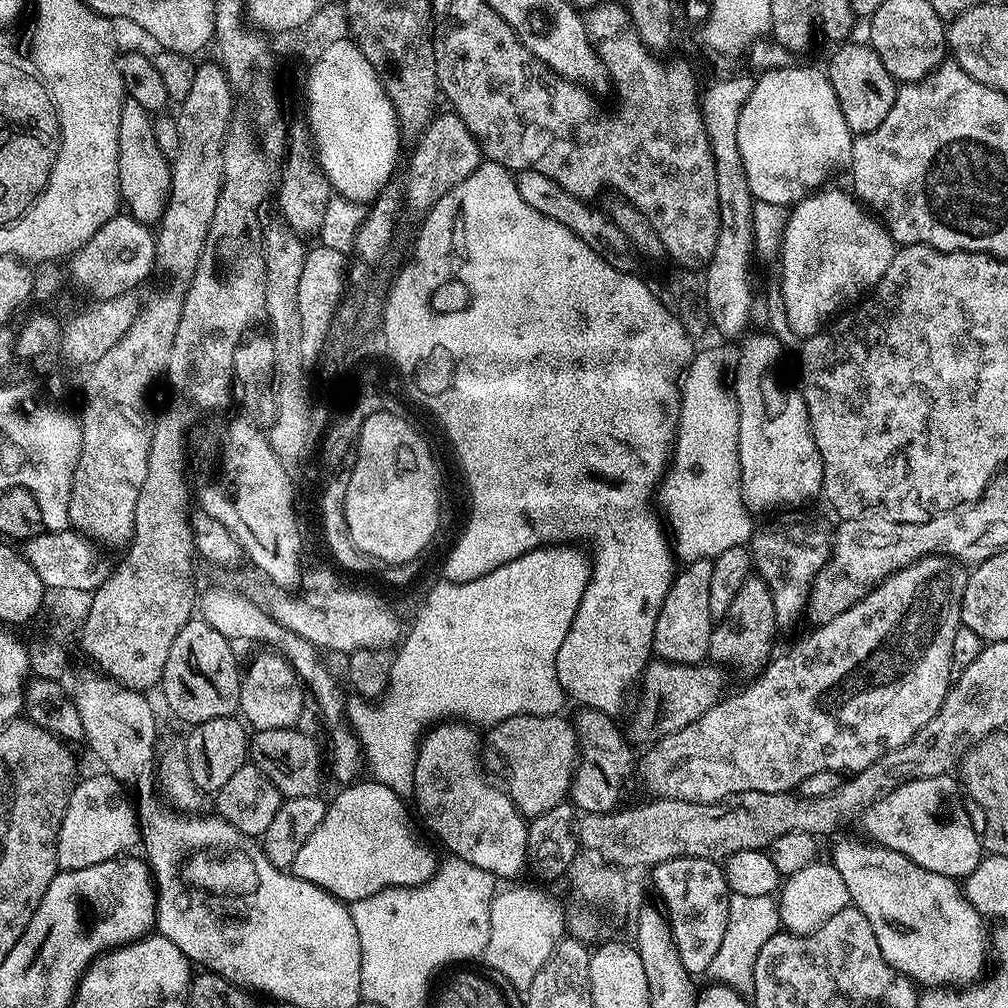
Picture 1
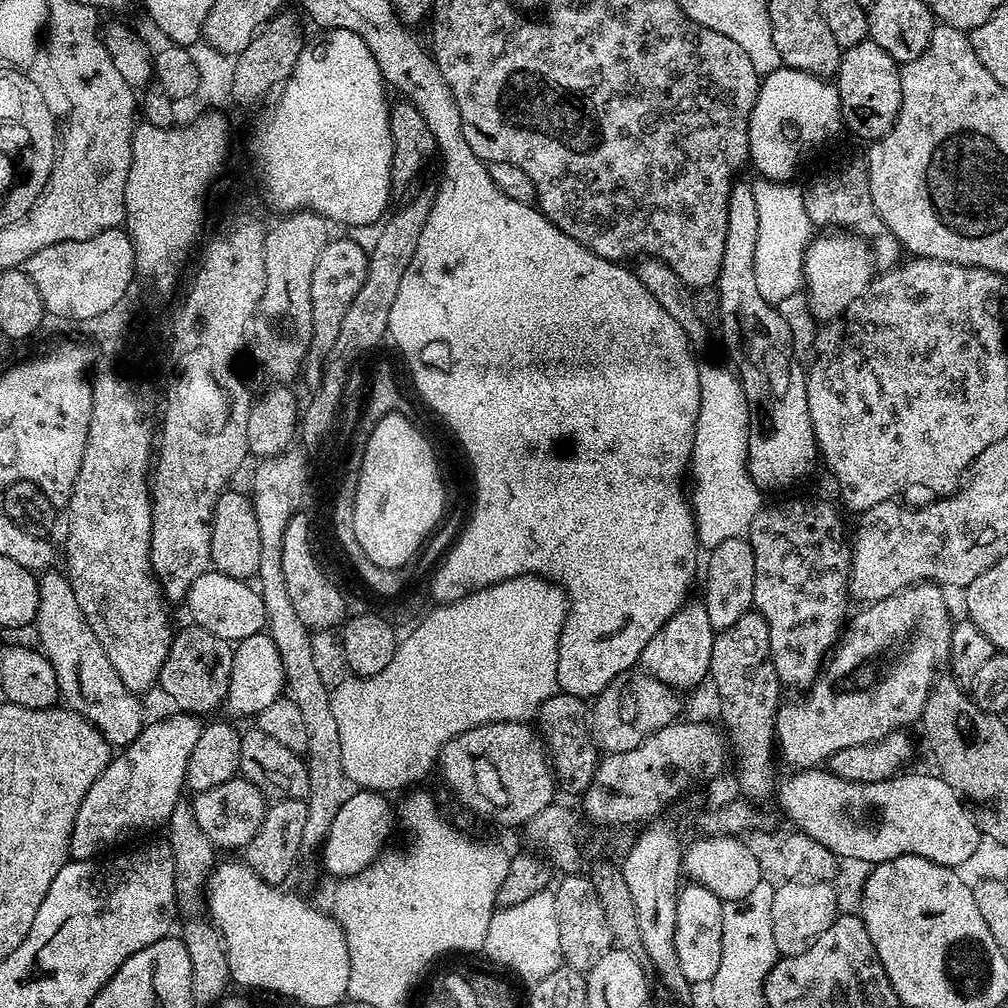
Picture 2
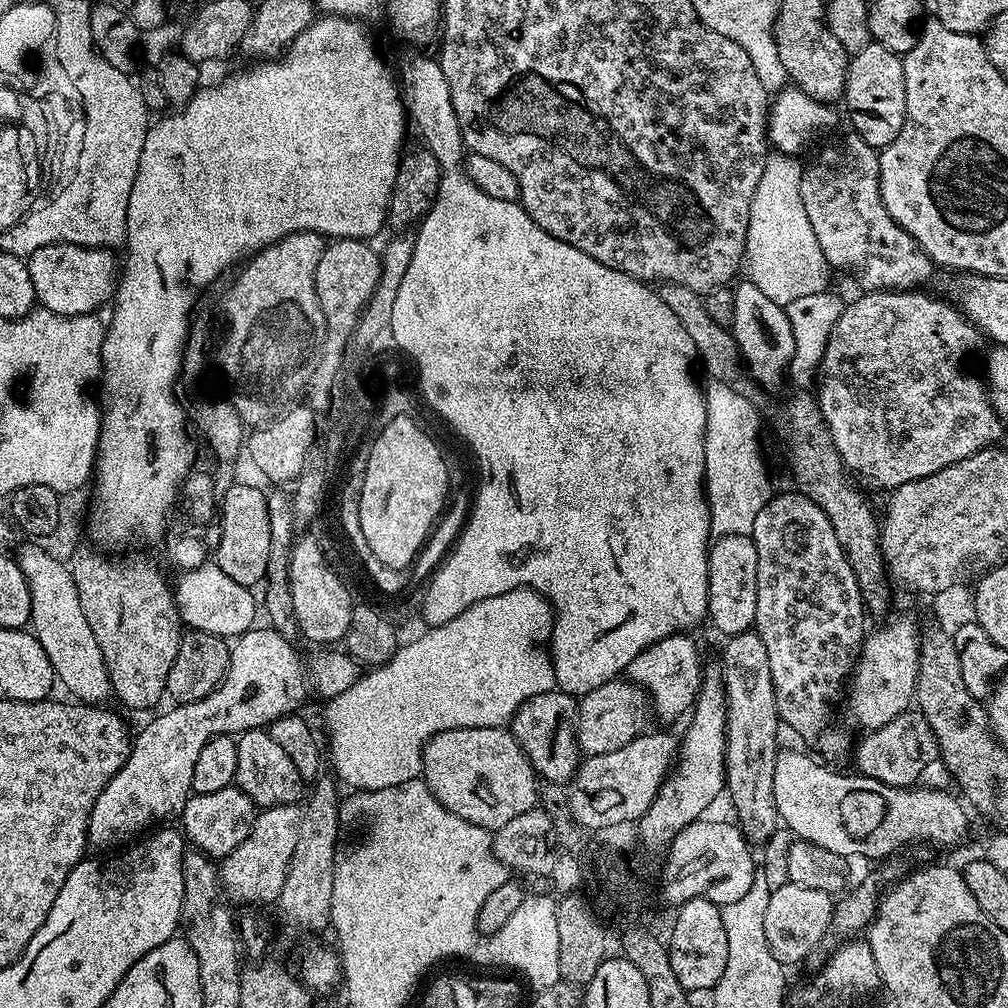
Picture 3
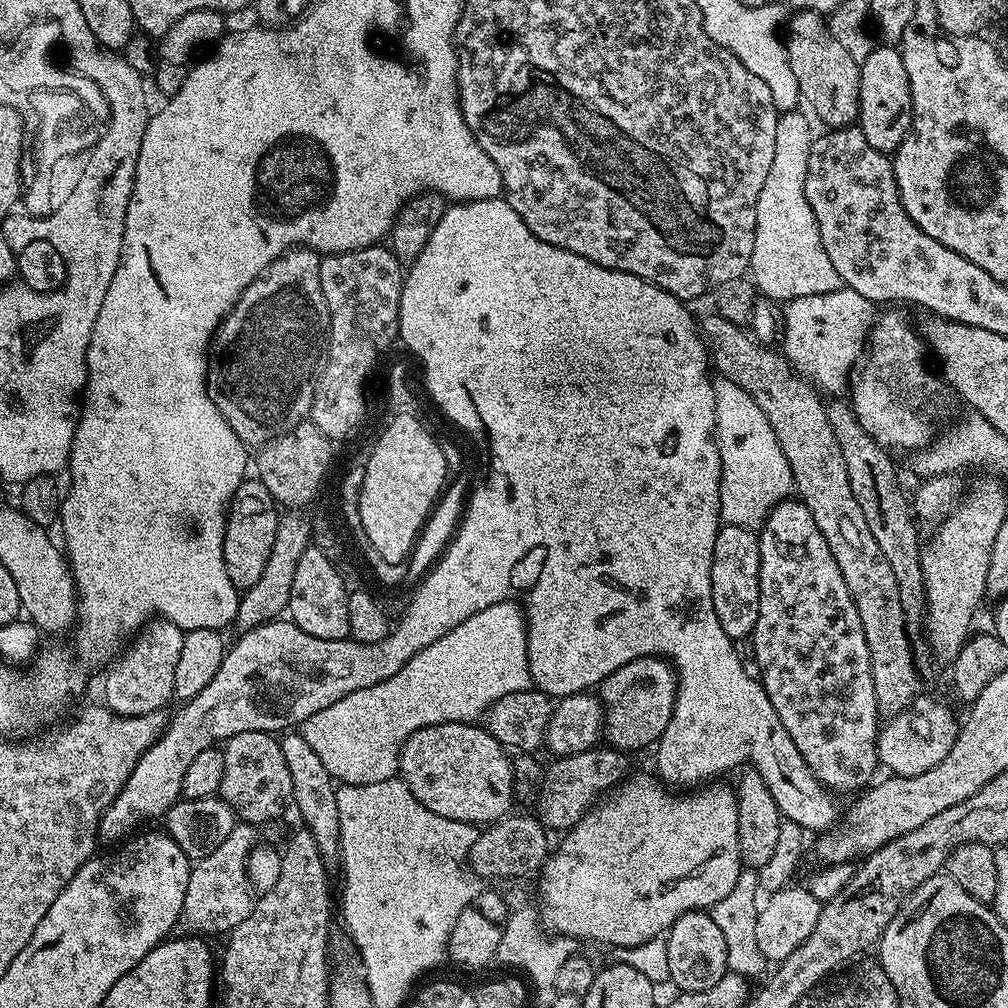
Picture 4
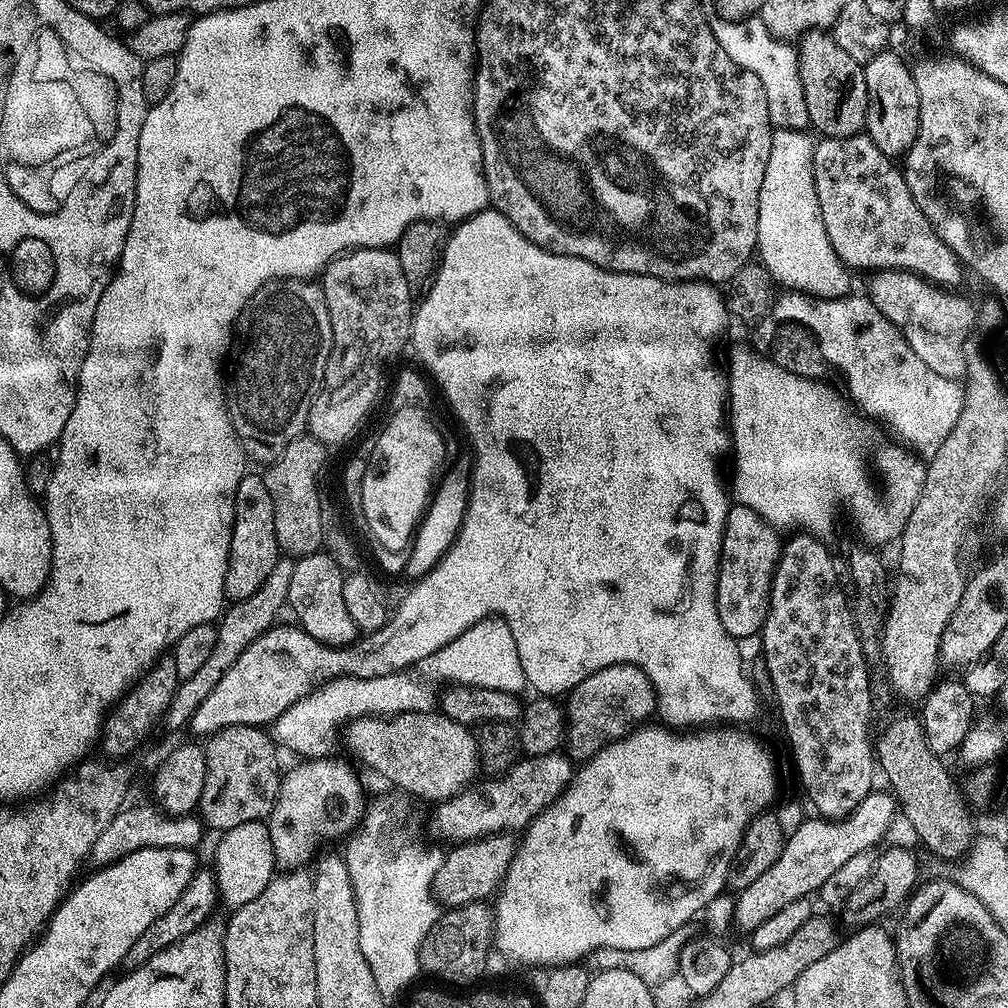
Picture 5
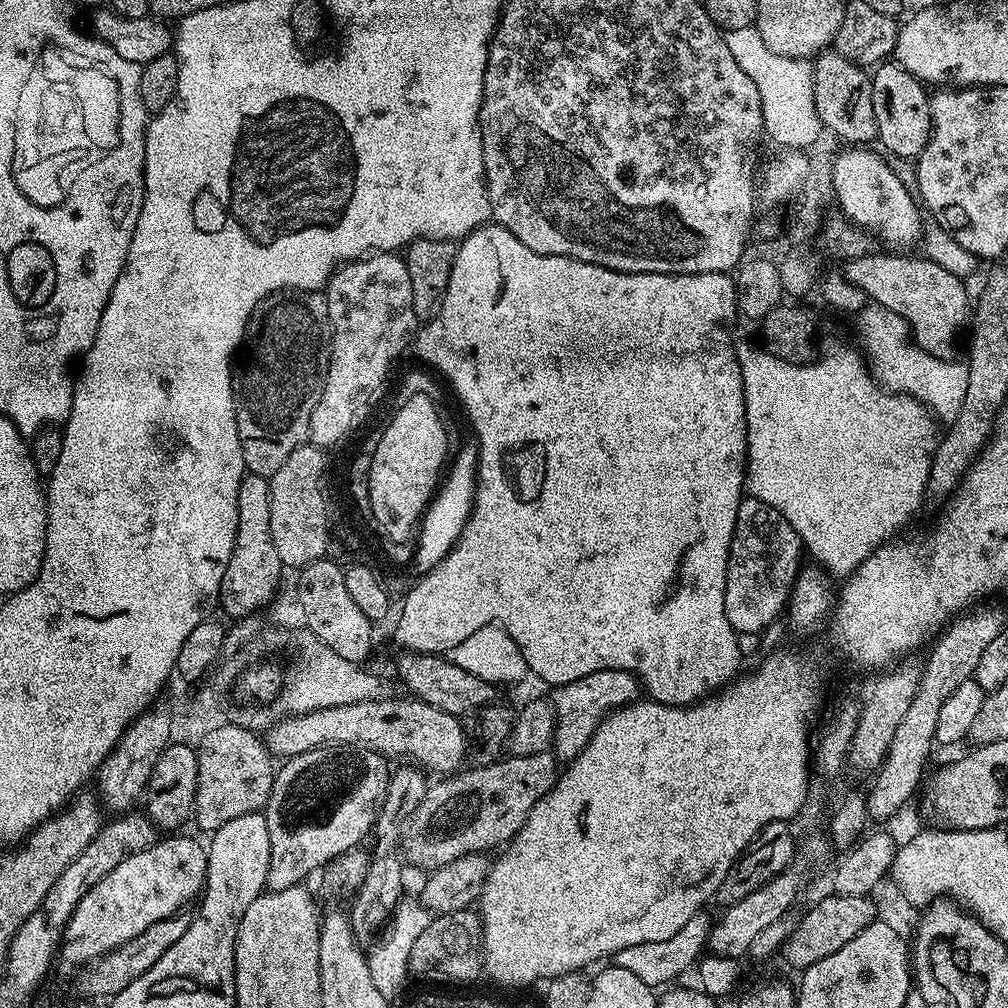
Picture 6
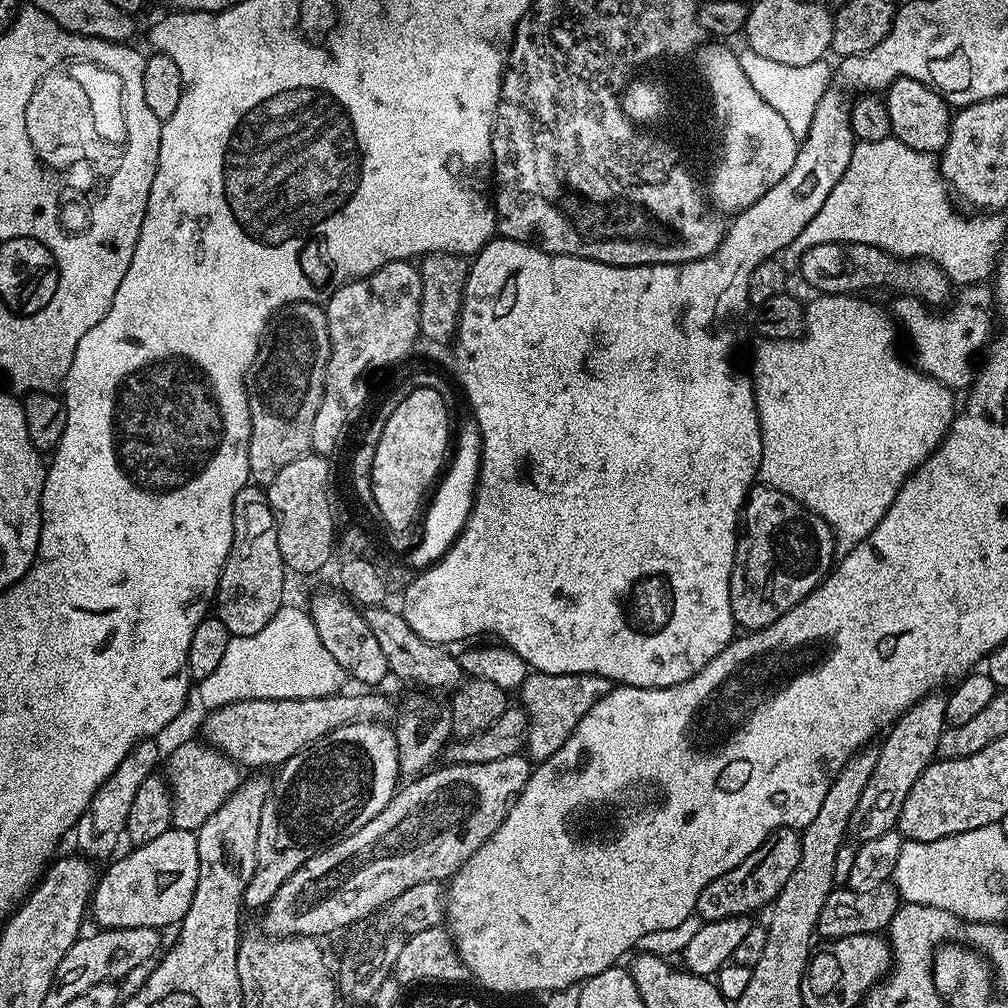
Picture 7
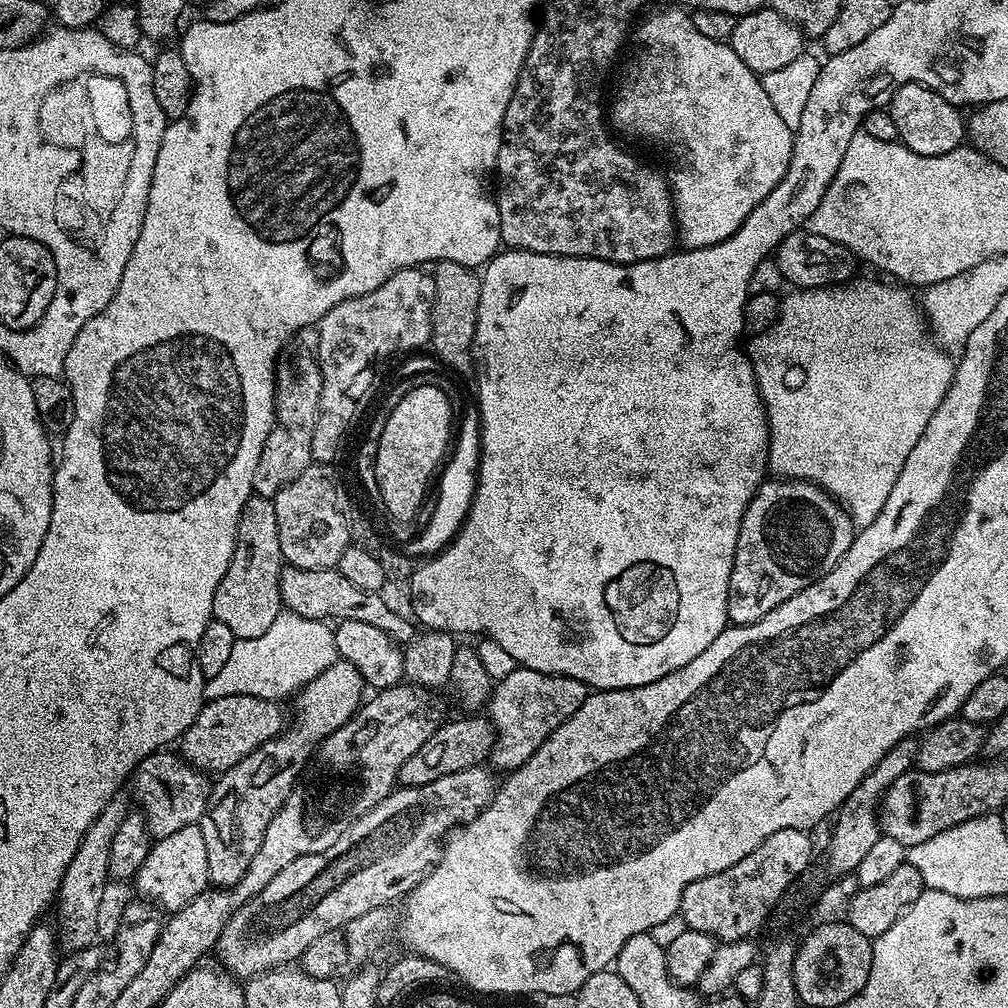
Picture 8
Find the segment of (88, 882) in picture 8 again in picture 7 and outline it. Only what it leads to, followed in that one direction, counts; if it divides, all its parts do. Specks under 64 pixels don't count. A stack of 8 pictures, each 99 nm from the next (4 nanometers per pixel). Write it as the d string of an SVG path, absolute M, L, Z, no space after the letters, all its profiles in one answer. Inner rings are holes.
M151 739L141 740L140 743L134 745L130 754L126 754L126 758L118 762L118 770L114 770L114 774L110 774L110 778L102 782L90 806L86 806L82 818L76 823L74 837L76 836L76 844L80 847L77 849L93 861L101 862L100 860L104 859L107 861L113 855L111 852L119 846L120 840L122 844L125 839L128 831L126 818L130 818L130 806L133 805L134 798L138 794L138 786L142 786L146 778L154 775L157 771L156 763L159 760L161 763L162 760L162 752L160 756L160 748L156 743L155 739Z

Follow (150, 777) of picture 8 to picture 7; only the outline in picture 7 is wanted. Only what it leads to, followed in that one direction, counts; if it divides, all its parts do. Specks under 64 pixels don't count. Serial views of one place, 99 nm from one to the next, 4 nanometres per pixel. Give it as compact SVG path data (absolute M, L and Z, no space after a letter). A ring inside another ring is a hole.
M200 738L182 741L169 756L167 753L166 764L167 760L166 779L172 790L172 827L197 833L206 818L210 818L242 782L241 765Z

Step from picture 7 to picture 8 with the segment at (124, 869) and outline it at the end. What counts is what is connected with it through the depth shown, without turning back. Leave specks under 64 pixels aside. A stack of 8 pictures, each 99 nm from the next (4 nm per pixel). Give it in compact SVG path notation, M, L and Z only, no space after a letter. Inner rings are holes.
M199 824L182 826L178 834L170 834L166 838L156 840L150 854L146 854L146 862L136 872L137 897L151 902L155 907L171 914L177 912L186 902L190 902L198 894L202 894L210 884L208 863L206 862L206 838L202 838Z

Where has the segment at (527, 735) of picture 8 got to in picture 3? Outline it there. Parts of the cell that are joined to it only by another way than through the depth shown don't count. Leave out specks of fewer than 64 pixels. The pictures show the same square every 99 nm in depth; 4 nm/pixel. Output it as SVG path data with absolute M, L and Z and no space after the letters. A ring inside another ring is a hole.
M677 634L656 640L649 648L642 650L642 654L638 654L634 658L634 662L630 662L630 666L626 669L627 679L648 693L651 711L654 713L655 719L657 716L664 723L661 725L664 726L672 726L668 724L674 723L684 711L687 713L695 705L702 687L702 679L706 674L703 666L700 665L700 652L690 637L691 635L688 634Z

